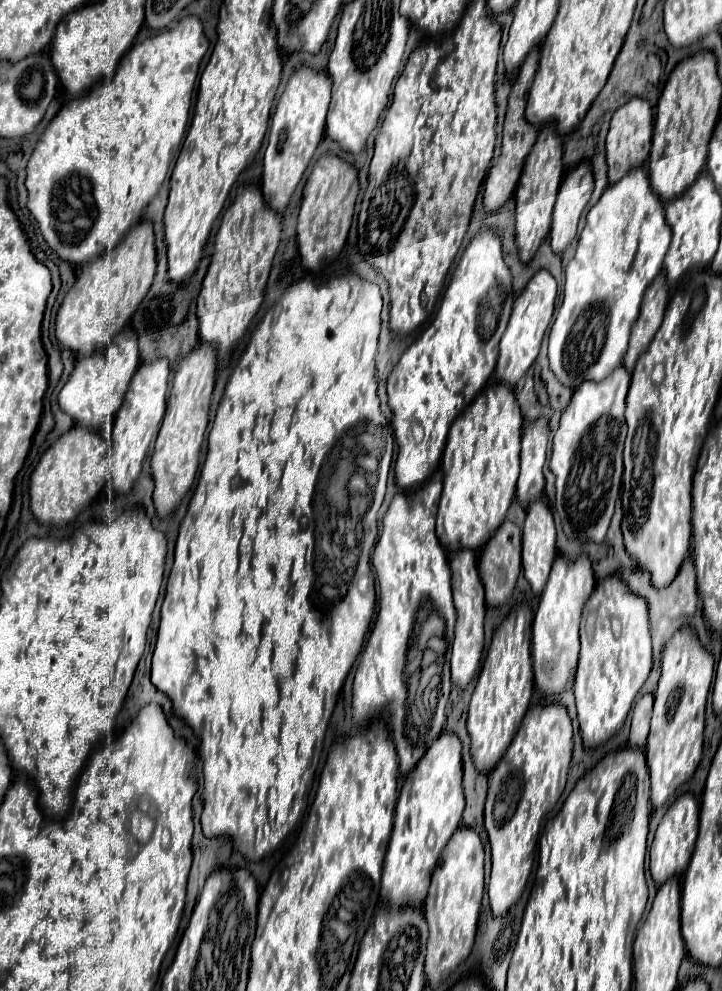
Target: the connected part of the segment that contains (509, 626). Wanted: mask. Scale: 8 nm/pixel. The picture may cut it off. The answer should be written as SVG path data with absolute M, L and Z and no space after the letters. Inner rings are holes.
M512 612L506 622L496 628L492 644L488 648L486 662L482 666L480 678L476 682L470 712L468 712L468 734L472 738L470 754L478 772L488 774L500 762L502 754L510 746L532 698L532 656L530 656L530 622L524 630L516 620L518 612ZM522 630L522 632L520 632Z

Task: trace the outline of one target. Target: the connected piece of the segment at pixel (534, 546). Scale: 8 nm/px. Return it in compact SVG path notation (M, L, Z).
M546 498L528 506L522 534L522 568L536 596L542 594L556 558L556 526Z

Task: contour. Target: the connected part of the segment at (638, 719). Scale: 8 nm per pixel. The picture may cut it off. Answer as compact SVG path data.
M644 694L634 706L630 740L628 740L628 744L632 748L644 750L644 746L646 746L646 738L648 738L648 730L650 730L650 716L652 716L652 704L654 704L654 696Z

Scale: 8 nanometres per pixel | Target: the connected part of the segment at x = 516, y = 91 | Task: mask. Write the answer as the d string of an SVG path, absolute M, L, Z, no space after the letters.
M534 48L526 62L522 64L520 72L518 72L518 78L512 86L512 92L510 92L510 100L508 100L508 112L506 112L506 120L504 120L504 136L502 136L502 152L500 152L500 158L498 162L488 170L488 176L484 180L484 208L486 212L496 212L498 208L502 208L506 204L506 200L512 196L516 184L518 184L518 178L522 174L522 168L524 168L524 160L528 156L528 152L532 150L536 138L538 138L538 128L534 128L526 118L524 118L524 110L526 110L526 102L528 102L528 92L530 92L530 86L534 82L534 74L538 70L538 60L540 60L540 50Z

